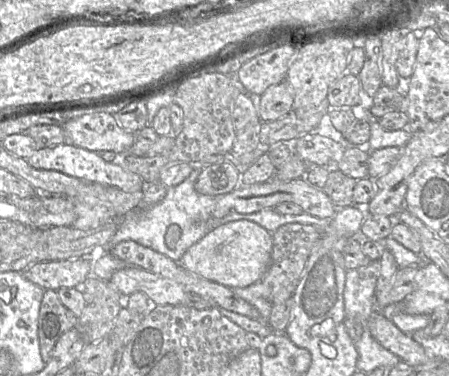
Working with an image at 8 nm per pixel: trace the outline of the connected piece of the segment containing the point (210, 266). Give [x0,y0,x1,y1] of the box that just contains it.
[178,220,272,288]

